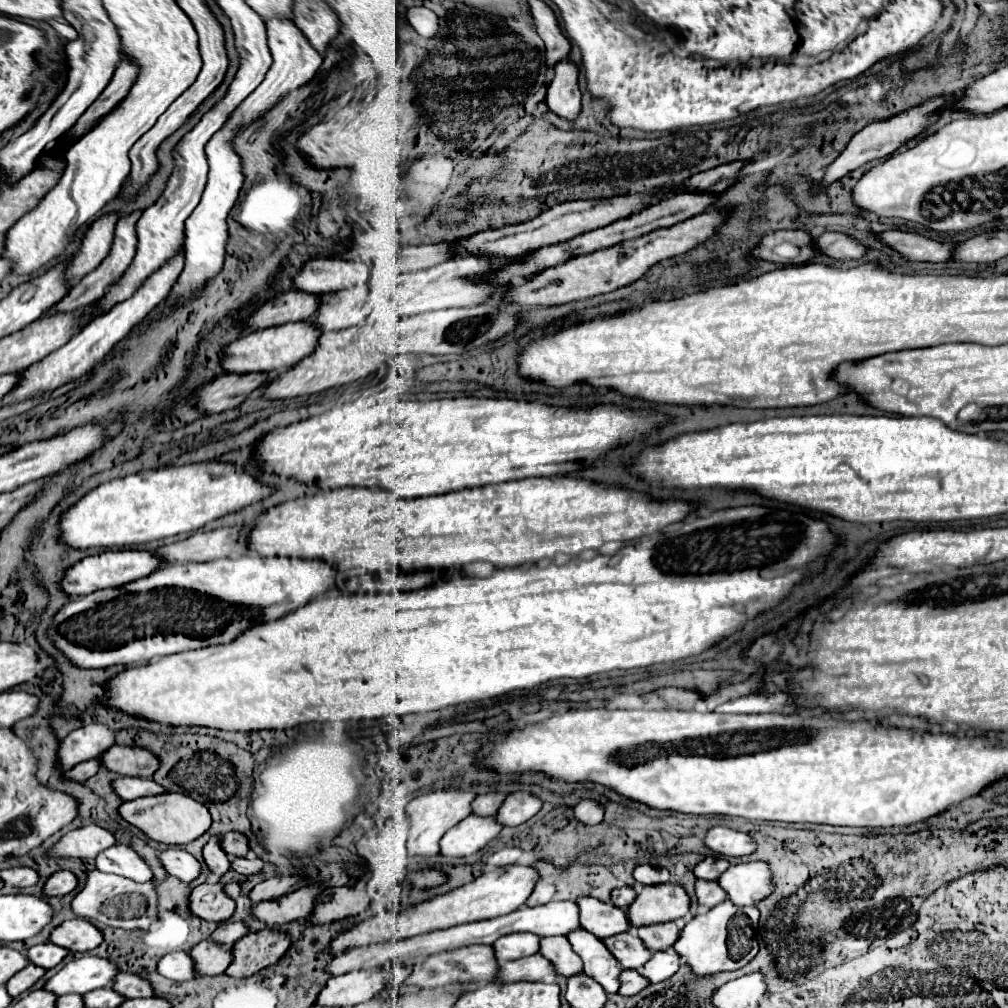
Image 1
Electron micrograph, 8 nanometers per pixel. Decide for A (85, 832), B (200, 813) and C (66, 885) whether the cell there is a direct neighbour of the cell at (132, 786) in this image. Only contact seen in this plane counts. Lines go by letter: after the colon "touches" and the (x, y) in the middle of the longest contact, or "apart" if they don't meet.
A: apart
B: touches (144, 795)
C: apart

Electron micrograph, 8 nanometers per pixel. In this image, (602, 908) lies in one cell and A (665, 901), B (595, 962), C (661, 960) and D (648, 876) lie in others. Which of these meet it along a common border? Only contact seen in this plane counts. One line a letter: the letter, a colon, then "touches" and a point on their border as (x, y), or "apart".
A: touches (628, 920)
B: touches (591, 933)
C: apart
D: apart

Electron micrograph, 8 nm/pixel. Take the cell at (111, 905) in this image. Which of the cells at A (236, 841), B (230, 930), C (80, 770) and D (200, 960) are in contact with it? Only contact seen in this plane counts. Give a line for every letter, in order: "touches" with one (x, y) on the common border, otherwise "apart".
A: apart
B: apart
C: apart
D: apart

